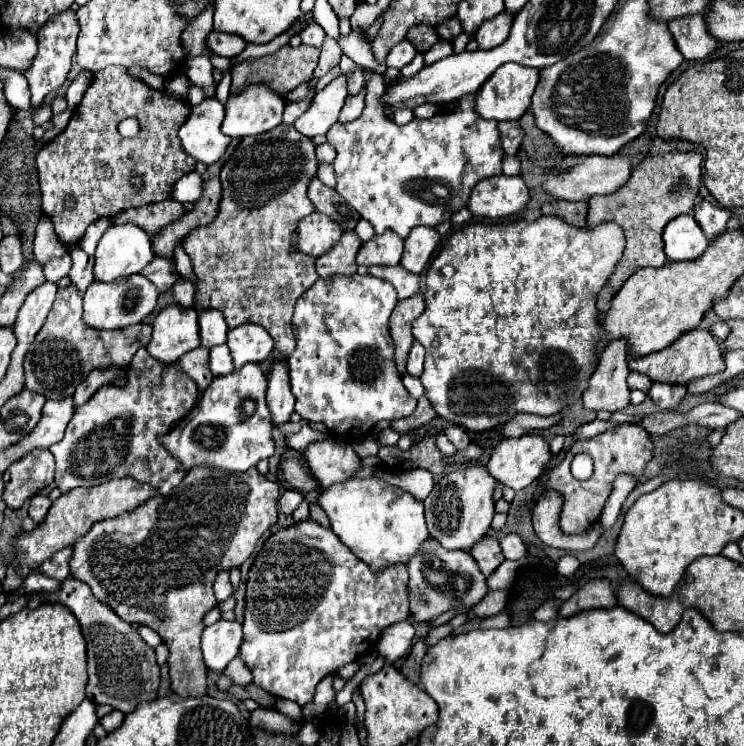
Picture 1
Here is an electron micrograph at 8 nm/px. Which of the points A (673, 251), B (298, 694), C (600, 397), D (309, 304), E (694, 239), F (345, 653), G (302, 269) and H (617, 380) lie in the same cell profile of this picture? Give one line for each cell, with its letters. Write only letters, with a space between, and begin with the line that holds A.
A E
B F
C H
D
G

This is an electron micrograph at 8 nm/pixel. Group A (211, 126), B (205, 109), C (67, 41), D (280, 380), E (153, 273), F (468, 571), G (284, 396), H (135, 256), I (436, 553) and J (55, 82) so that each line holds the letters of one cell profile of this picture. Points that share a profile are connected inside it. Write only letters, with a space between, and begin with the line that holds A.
A B
C J
D G
E
F I
H

